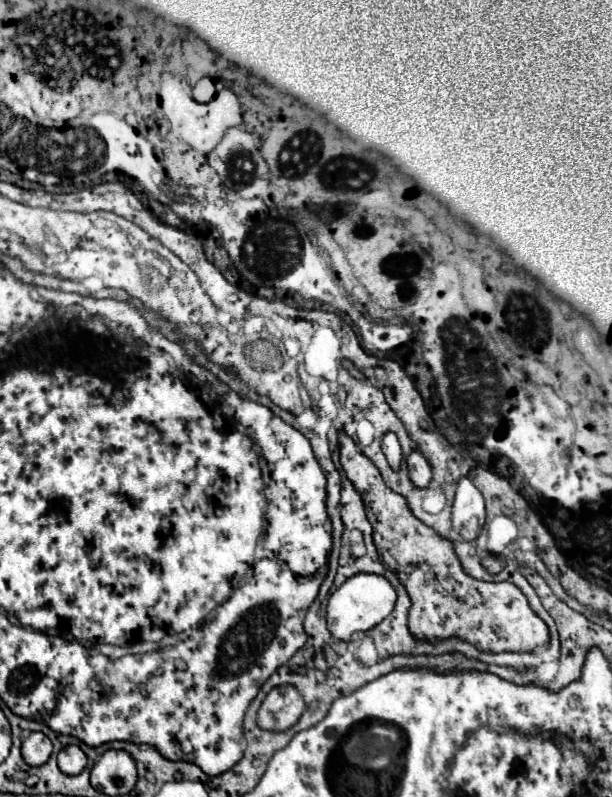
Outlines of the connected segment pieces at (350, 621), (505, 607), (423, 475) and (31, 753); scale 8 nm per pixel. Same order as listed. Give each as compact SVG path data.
M356 574L332 592L326 612L328 630L336 640L350 640L354 632L366 632L380 624L392 612L394 602L396 590L386 578L380 578L380 574Z
M340 432L340 462L346 476L362 494L368 520L374 528L378 554L384 564L398 574L412 598L408 622L414 636L426 640L458 636L490 652L530 652L548 642L548 628L544 620L532 612L524 594L512 586L512 582L482 582L468 576L452 542L412 514L408 500L384 484L378 468L344 432Z
M414 450L408 458L406 458L406 464L408 464L408 472L410 472L410 480L418 486L418 488L424 488L430 484L432 480L432 468L430 468L430 462L424 458L424 454L420 450Z
M30 732L22 742L22 758L30 766L42 766L52 754L52 742L42 732Z

